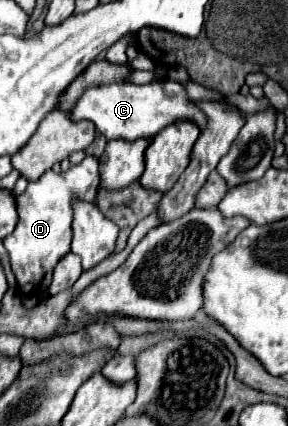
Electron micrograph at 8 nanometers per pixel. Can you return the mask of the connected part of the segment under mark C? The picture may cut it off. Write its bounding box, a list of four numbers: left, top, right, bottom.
[73,80,209,142]

